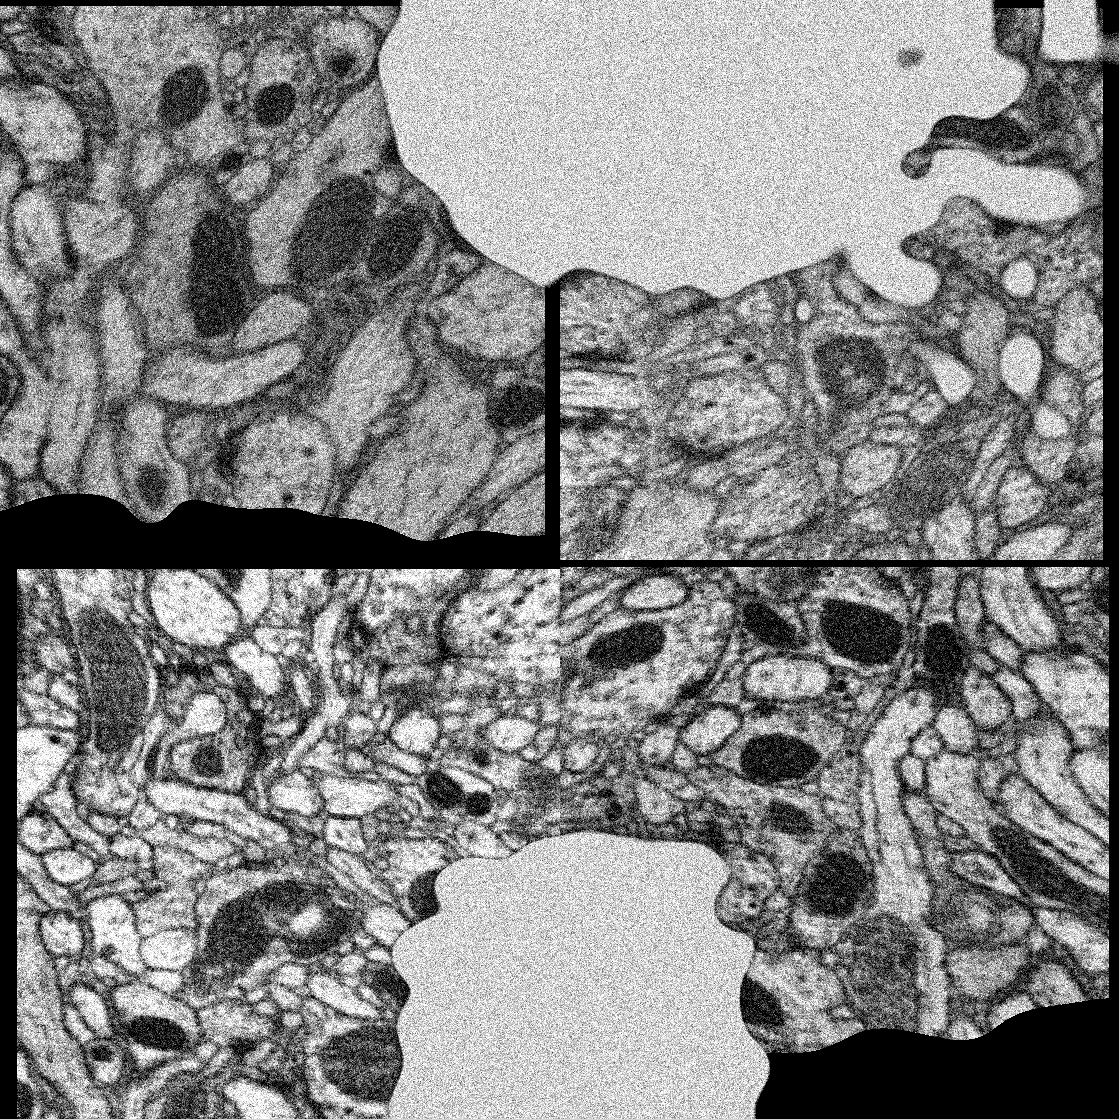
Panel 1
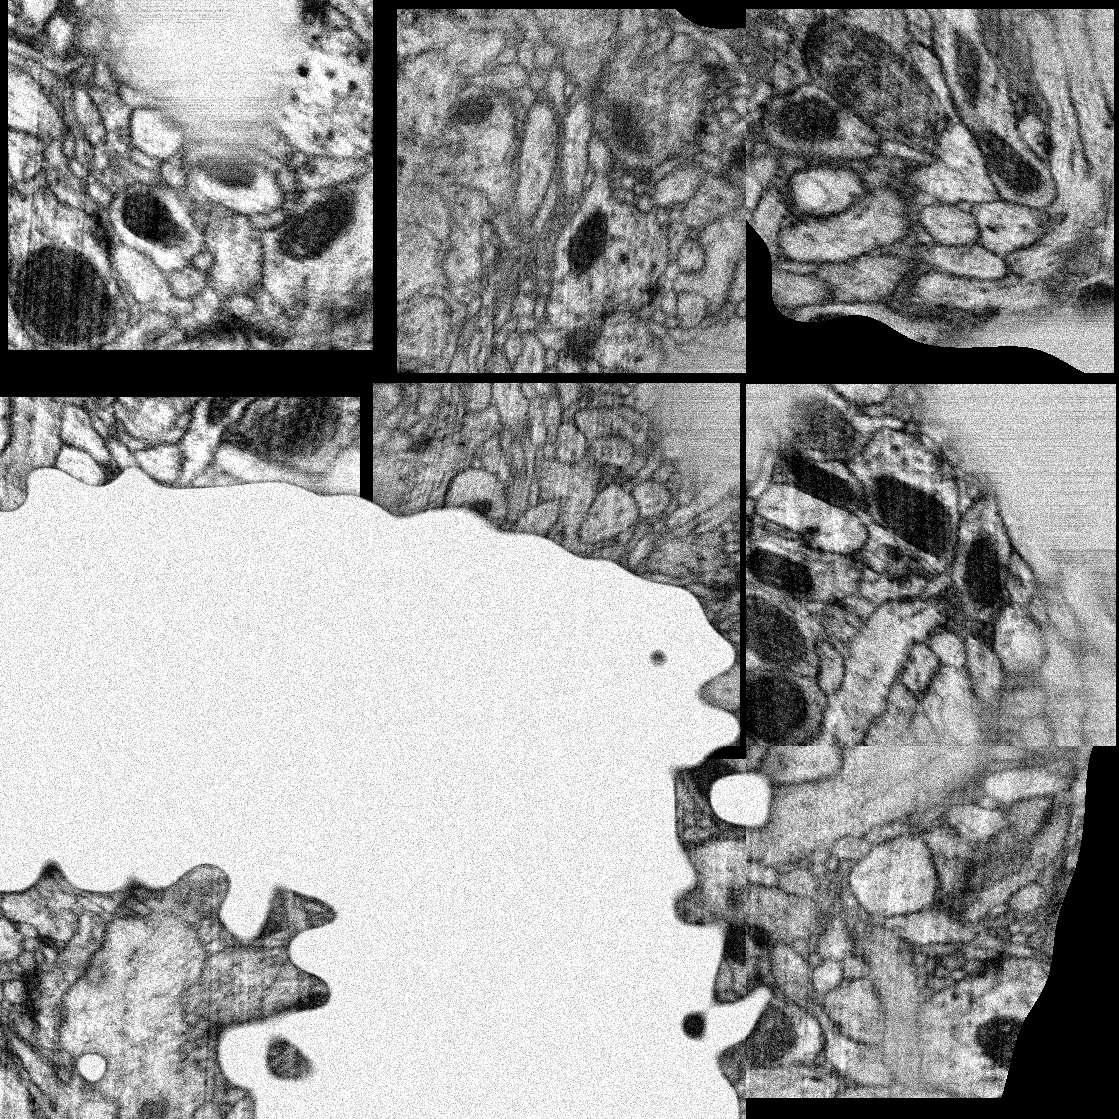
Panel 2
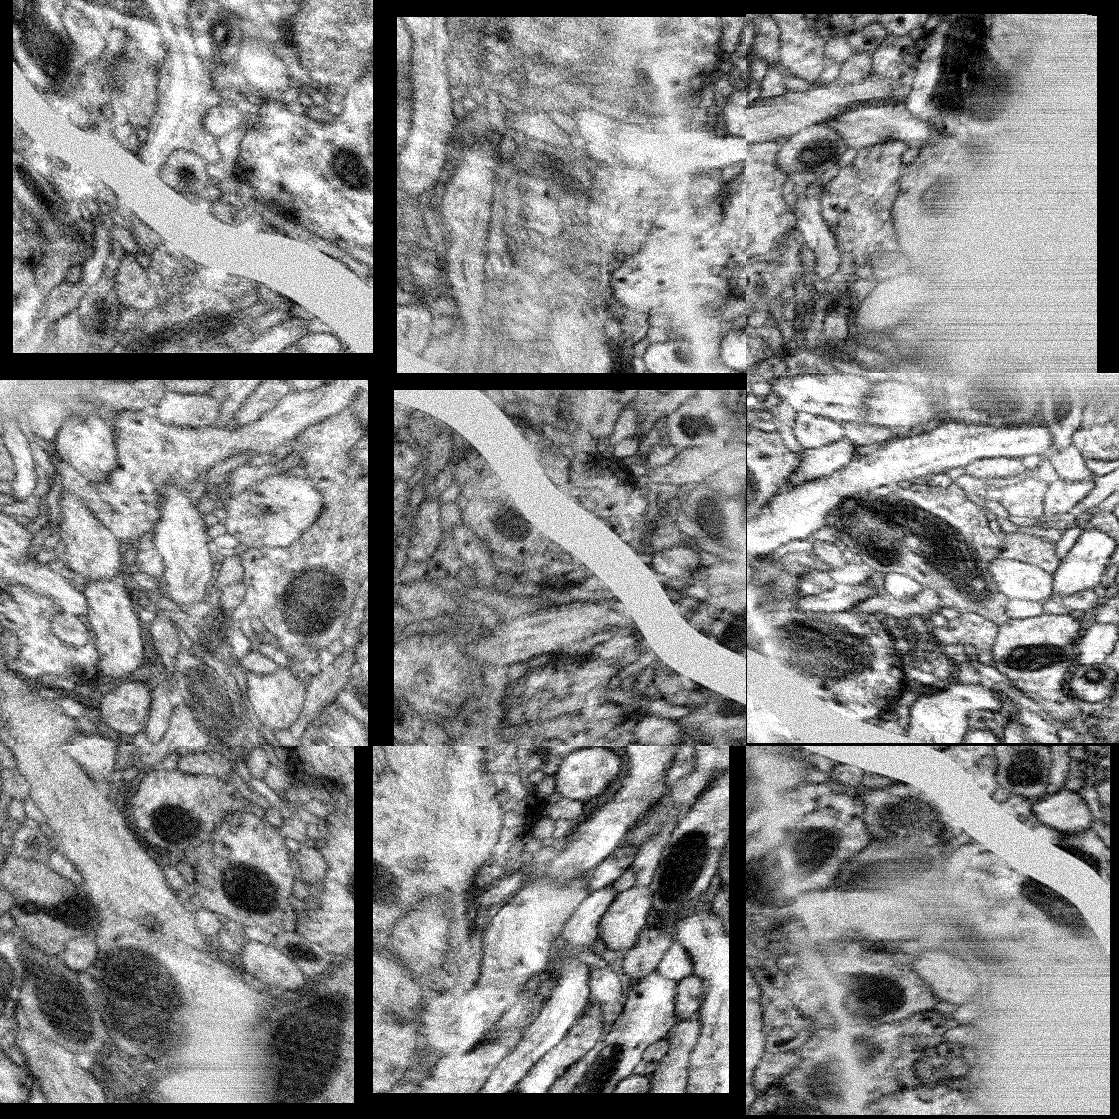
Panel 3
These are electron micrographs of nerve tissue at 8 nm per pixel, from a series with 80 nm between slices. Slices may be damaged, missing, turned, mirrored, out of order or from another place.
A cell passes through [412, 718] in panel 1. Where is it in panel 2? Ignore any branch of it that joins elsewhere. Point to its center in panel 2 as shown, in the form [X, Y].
[151, 130]

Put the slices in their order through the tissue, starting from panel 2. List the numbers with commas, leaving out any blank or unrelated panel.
2, 3, 1

